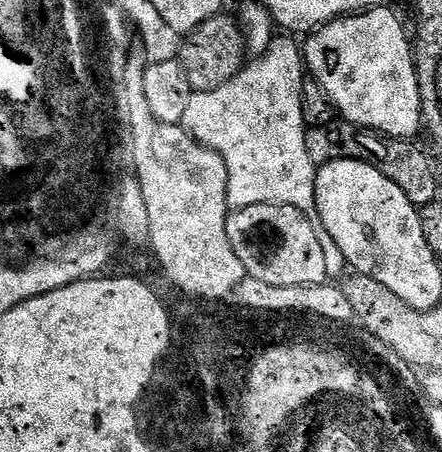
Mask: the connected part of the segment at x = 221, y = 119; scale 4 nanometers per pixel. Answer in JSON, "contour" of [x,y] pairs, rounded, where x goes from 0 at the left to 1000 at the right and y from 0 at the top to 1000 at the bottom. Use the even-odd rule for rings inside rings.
{"contour":[[[622,82],[613,86],[602,111],[581,124],[584,131],[559,137],[516,188],[498,188],[498,197],[452,201],[432,208],[425,237],[416,250],[410,279],[446,316],[459,316],[507,347],[516,374],[516,460],[541,467],[561,462],[561,454],[652,454],[679,462],[697,480],[697,489],[724,520],[724,542],[733,551],[733,586],[740,611],[774,613],[785,606],[787,584],[778,560],[769,560],[769,542],[751,533],[738,518],[724,489],[724,471],[715,462],[715,365],[706,347],[697,347],[692,292],[697,270],[683,248],[683,157],[688,166],[688,113],[663,95],[663,84]]]}

